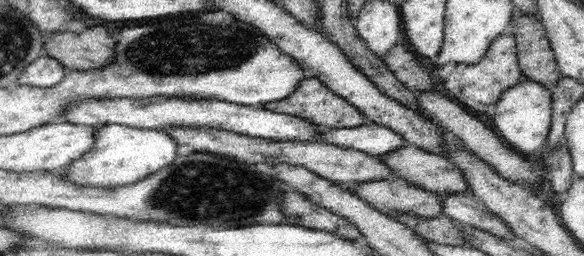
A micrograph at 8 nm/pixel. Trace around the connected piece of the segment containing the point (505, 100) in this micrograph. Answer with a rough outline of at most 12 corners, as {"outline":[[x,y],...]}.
{"outline":[[523,78],[489,111],[509,147],[536,156],[552,124],[552,92]]}

